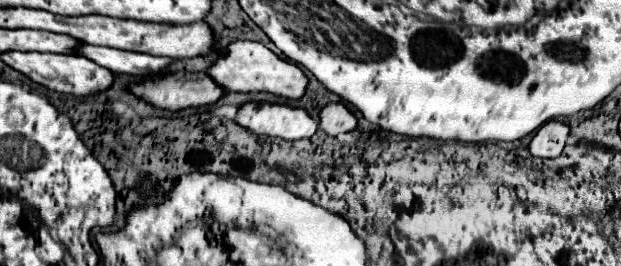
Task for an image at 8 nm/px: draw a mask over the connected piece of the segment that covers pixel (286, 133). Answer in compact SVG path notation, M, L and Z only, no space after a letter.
M271 102L241 104L235 122L253 134L277 136L283 140L311 138L317 130L317 122L303 108Z

